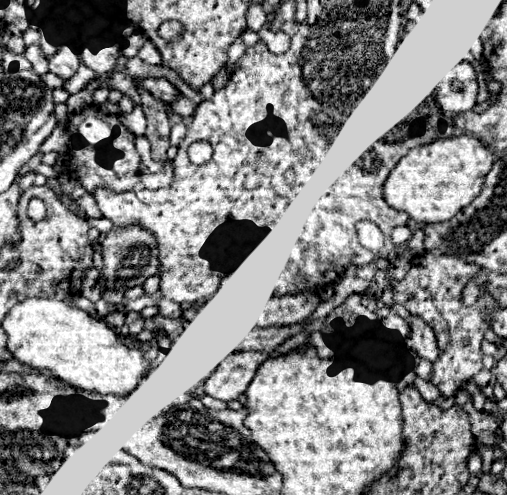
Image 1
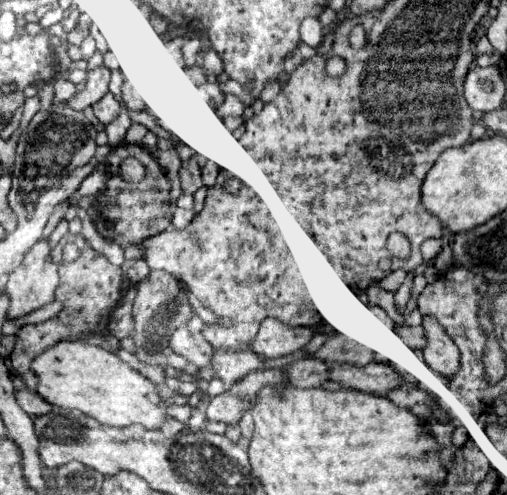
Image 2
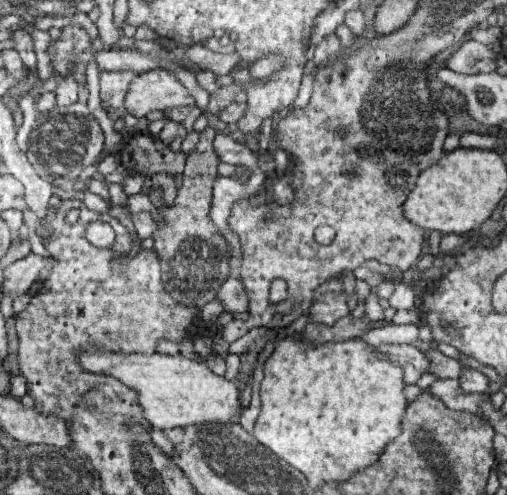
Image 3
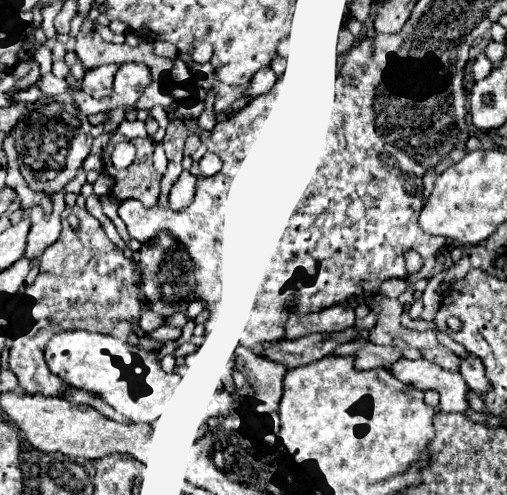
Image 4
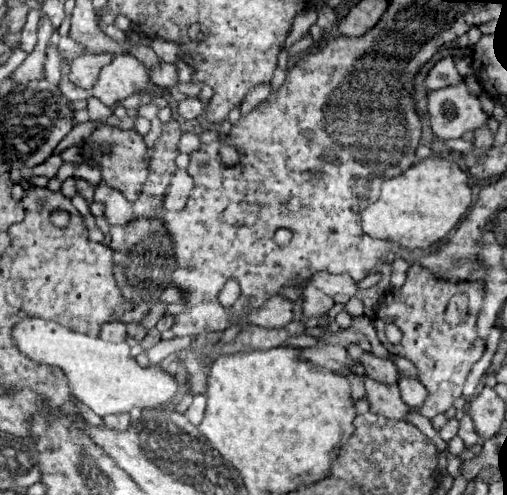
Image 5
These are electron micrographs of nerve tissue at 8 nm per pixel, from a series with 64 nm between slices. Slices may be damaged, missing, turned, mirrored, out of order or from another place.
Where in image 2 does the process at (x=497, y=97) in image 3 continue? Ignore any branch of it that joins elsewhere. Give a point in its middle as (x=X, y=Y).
(x=484, y=88)

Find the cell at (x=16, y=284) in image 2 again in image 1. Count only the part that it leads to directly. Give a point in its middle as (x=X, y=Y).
(x=1, y=228)

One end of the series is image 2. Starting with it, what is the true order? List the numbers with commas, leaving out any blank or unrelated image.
2, 1, 4, 5, 3

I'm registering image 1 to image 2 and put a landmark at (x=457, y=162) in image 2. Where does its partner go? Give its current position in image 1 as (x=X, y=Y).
(x=423, y=161)

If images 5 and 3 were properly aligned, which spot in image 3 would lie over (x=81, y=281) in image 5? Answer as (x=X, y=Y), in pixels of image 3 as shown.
(x=127, y=296)

